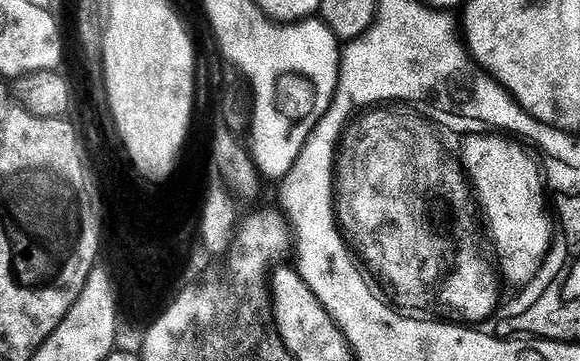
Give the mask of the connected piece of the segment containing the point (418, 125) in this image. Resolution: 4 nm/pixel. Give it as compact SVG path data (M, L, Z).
M395 105L392 111L383 111L387 109L367 109L359 120L352 122L350 126L343 131L341 142L337 150L337 211L343 219L359 234L358 246L361 249L383 249L381 255L373 262L367 263L365 270L369 273L383 271L383 275L395 283L395 291L399 293L399 299L409 305L409 315L419 319L427 325L436 325L441 327L452 327L457 331L463 331L463 323L485 323L485 315L491 311L493 301L495 301L495 289L491 287L491 273L489 267L479 259L475 253L475 231L471 225L471 217L465 211L465 195L469 195L469 185L471 185L471 175L463 173L457 169L457 165L449 159L449 153L439 137L439 133L427 125L423 113L418 105Z

